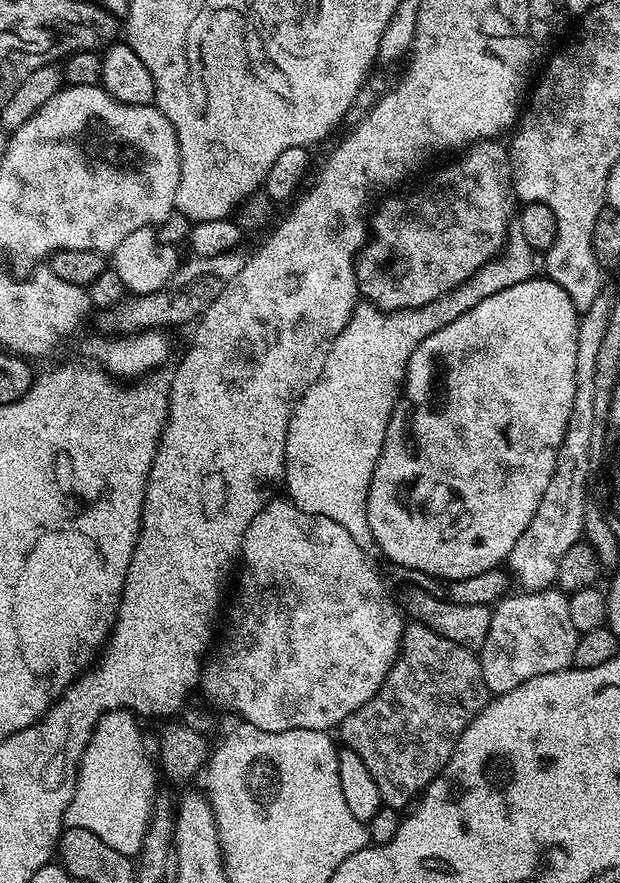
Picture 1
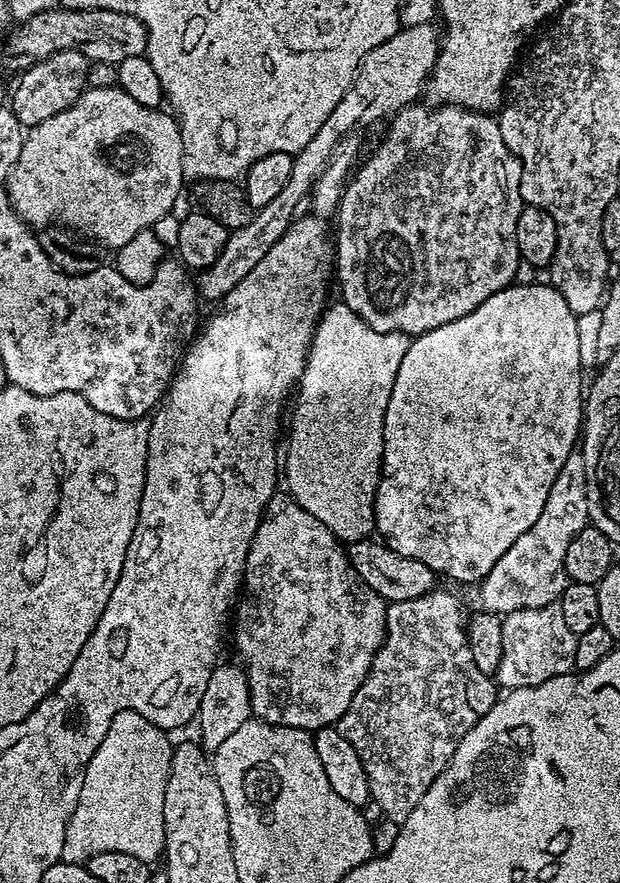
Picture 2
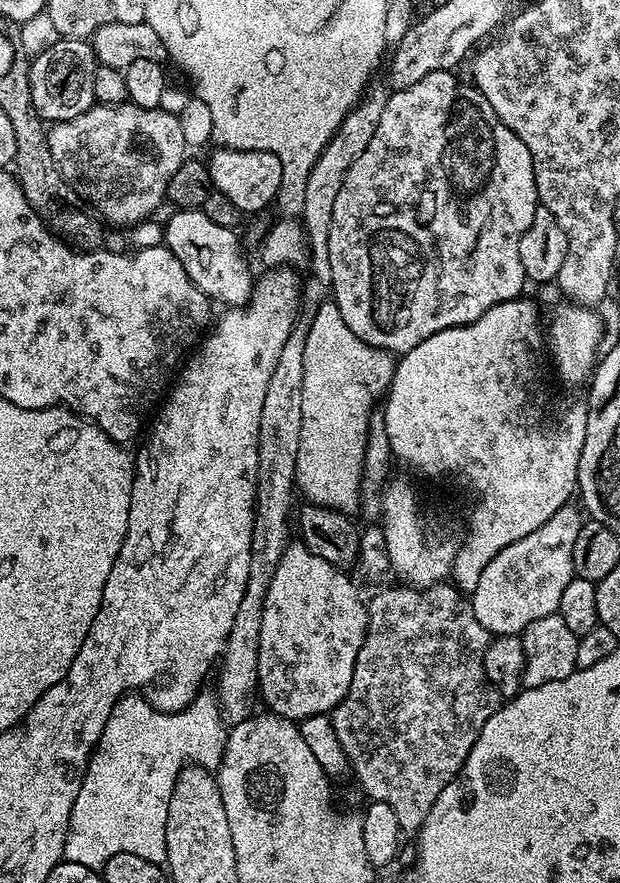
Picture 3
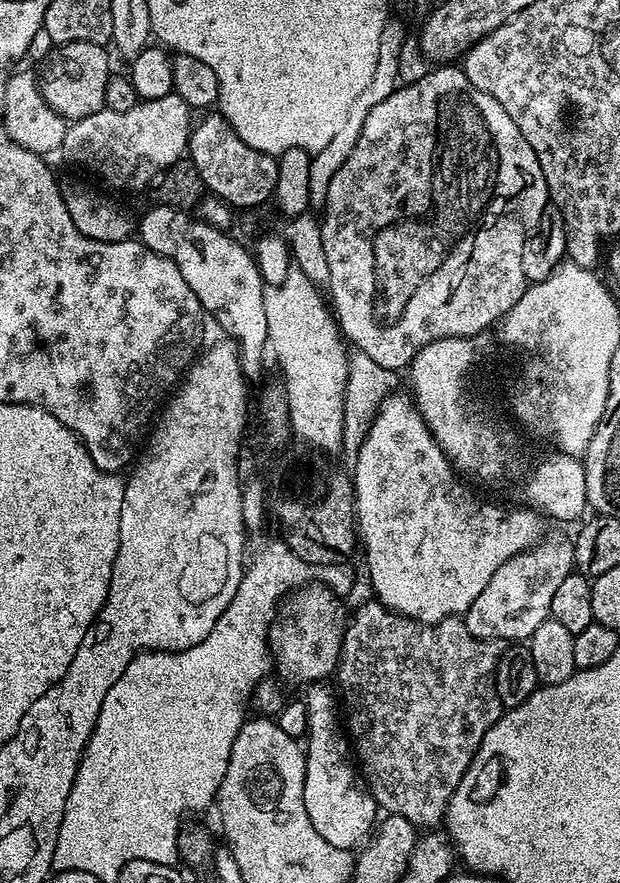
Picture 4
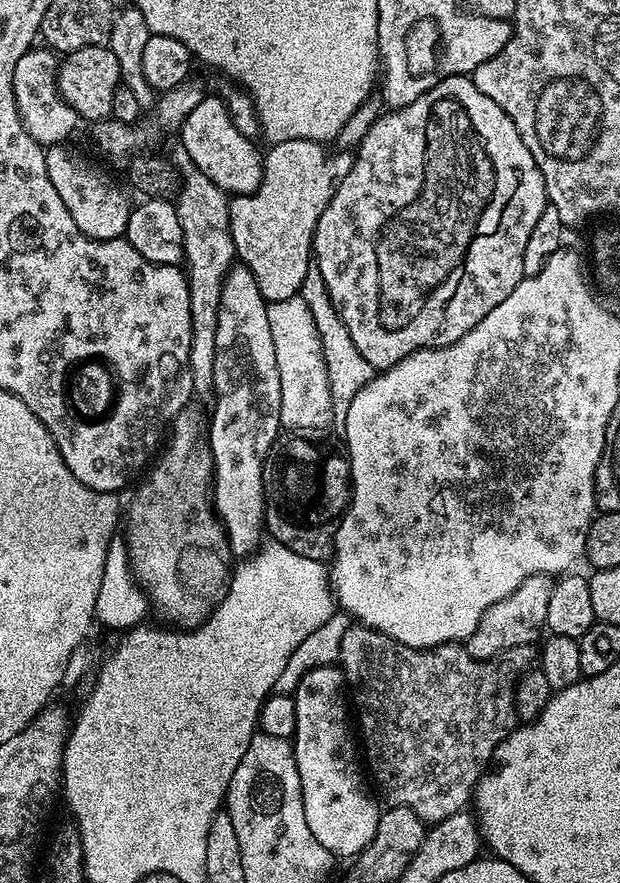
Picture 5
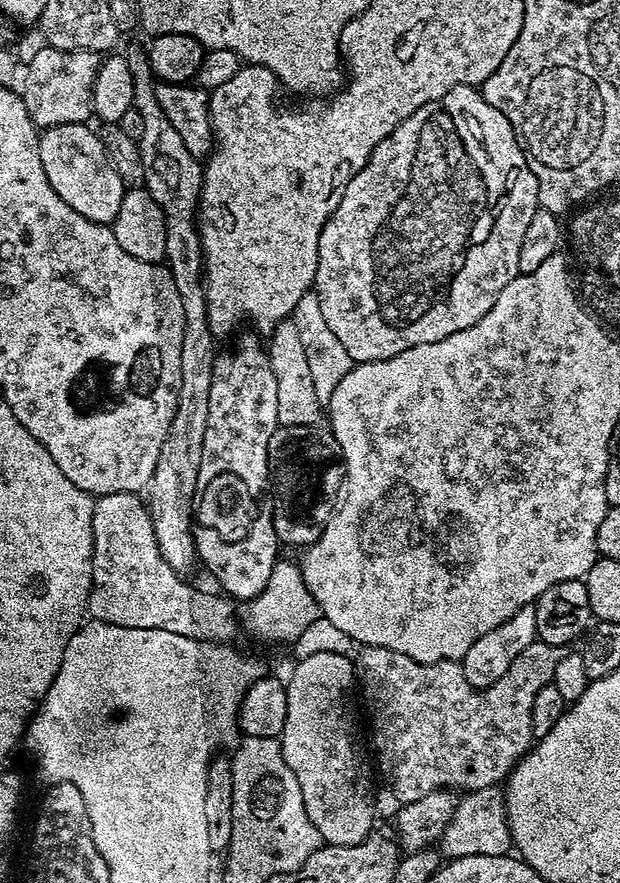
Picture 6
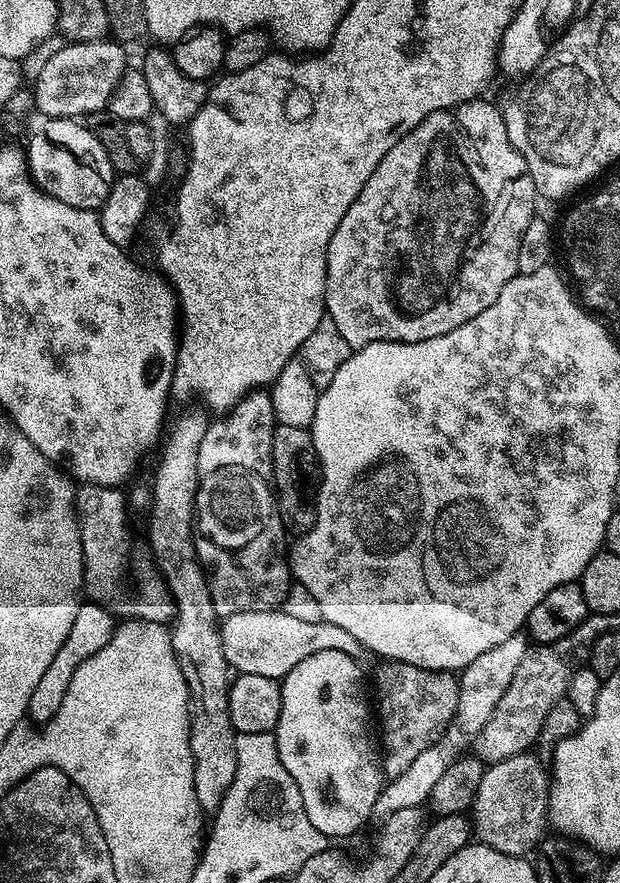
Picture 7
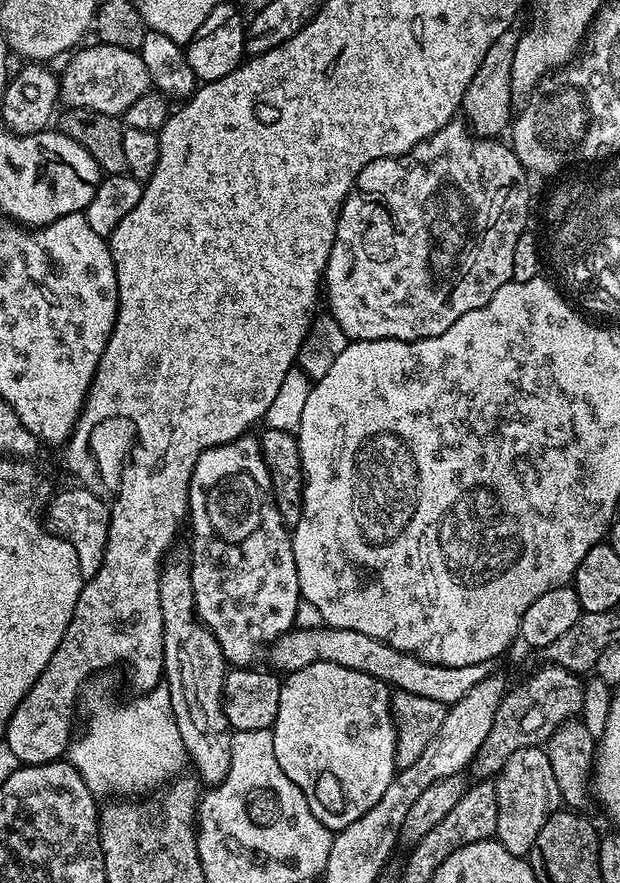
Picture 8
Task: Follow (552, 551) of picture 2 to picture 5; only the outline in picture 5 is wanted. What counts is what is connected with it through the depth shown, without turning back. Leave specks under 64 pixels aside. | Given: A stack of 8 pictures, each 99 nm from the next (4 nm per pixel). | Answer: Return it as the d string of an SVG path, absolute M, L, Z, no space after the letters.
M531 576L514 590L502 602L494 602L490 610L482 614L474 634L470 634L466 641L469 654L475 660L489 660L502 650L510 650L510 646L536 644L541 639L540 631L546 628L546 606L550 603L550 590L554 583L550 576Z

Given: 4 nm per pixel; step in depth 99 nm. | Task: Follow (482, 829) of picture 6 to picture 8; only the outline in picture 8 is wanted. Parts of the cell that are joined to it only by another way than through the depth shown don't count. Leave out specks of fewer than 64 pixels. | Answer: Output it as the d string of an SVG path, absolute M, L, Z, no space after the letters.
M543 747L518 750L518 754L514 754L508 759L506 766L495 777L494 783L498 798L498 826L495 839L499 840L502 846L506 846L506 850L510 850L510 854L527 857L534 846L534 838L538 838L538 830L542 830L542 826L546 826L546 822L562 804L558 782L554 782L554 770L550 766L547 751Z

